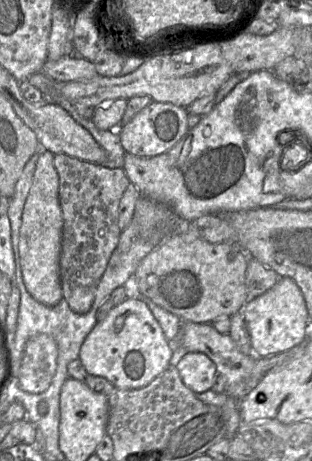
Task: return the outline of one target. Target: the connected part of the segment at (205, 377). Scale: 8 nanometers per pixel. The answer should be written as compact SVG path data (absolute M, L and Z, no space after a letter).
M186 352L176 365L183 383L195 394L212 388L217 375L216 364L202 352Z

